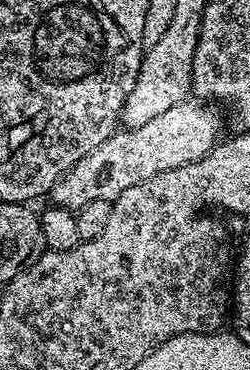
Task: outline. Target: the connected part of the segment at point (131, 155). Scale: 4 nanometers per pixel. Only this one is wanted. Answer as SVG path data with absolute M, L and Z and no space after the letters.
M187 100L172 104L172 108L148 120L148 124L115 129L108 140L100 144L100 148L92 148L88 156L80 159L51 187L48 194L53 205L77 212L92 200L113 204L124 188L132 188L132 184L144 184L144 180L152 180L156 172L168 172L168 168L180 168L200 160L200 156L207 154L220 138L218 129L222 122L213 108L213 105L202 100Z

